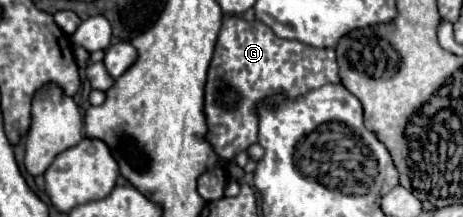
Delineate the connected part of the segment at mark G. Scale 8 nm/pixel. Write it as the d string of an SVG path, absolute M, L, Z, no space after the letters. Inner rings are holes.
M225 16L213 54L213 66L209 66L205 84L205 120L207 120L205 140L211 144L211 148L219 158L233 160L239 152L247 150L251 144L257 142L255 132L259 130L259 116L255 116L255 108L259 108L261 102L265 104L273 96L295 100L299 96L305 96L309 90L321 88L323 84L329 82L335 84L341 82L335 52L331 48L313 48L297 40L283 40L277 38L273 30L259 20L247 22L239 16Z

